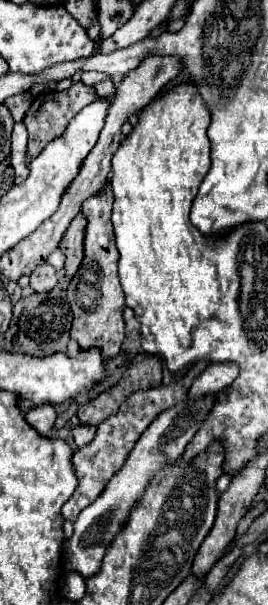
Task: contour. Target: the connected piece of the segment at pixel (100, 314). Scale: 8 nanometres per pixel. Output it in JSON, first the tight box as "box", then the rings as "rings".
{"box":[68,187,124,357],"rings":[[[106,187],[98,195],[90,197],[82,205],[82,213],[88,219],[86,225],[86,241],[84,241],[84,261],[78,273],[72,277],[68,285],[68,303],[72,309],[72,329],[70,337],[80,345],[82,351],[90,347],[98,347],[102,357],[116,357],[120,353],[124,341],[124,293],[118,279],[118,249],[114,245],[112,231],[112,189]]]}

